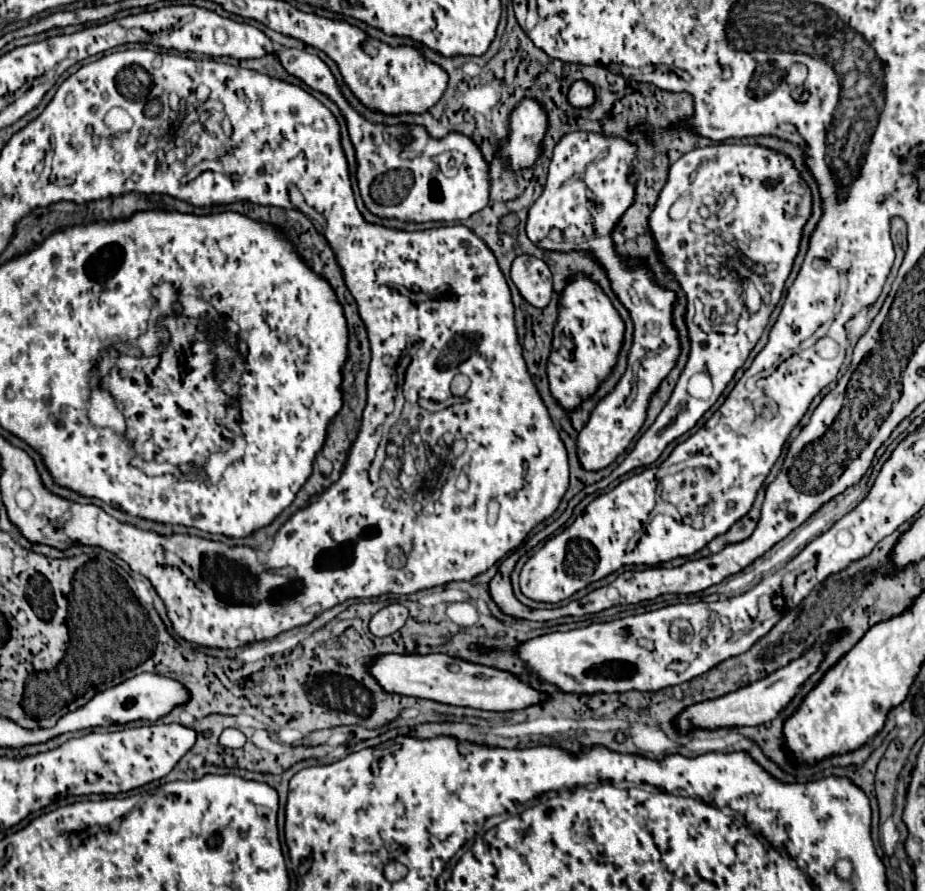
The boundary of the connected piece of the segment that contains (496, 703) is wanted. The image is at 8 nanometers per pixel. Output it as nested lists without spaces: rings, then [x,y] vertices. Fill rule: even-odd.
[[[427,654],[427,656],[379,656],[371,666],[369,672],[373,678],[393,694],[401,696],[413,696],[413,698],[427,698],[441,704],[453,704],[453,706],[469,706],[479,710],[519,710],[527,708],[531,704],[537,704],[545,700],[545,694],[529,688],[529,684],[521,684],[519,680],[513,680],[509,672],[501,672],[495,668],[487,668],[481,664],[471,664],[465,660],[453,660],[447,654]]]

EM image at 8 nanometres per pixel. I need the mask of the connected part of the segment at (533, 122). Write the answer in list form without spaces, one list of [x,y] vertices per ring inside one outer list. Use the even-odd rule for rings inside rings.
[[[523,100],[511,116],[511,134],[503,144],[503,156],[513,170],[533,166],[539,156],[539,144],[547,130],[547,114],[535,100]]]

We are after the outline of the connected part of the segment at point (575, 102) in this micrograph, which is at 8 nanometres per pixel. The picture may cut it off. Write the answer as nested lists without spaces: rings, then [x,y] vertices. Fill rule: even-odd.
[[[577,80],[569,86],[569,92],[567,92],[567,98],[569,98],[569,104],[573,108],[585,108],[585,104],[593,104],[595,102],[595,90],[589,82],[585,80]],[[583,98],[583,100],[579,100]]]

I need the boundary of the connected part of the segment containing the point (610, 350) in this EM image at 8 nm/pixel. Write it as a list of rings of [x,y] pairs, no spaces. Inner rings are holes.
[[[575,274],[567,278],[567,286],[559,298],[559,316],[553,330],[551,354],[547,360],[549,392],[565,412],[573,412],[579,404],[591,398],[599,384],[611,374],[617,364],[617,354],[623,346],[625,322],[613,308],[613,302],[605,292],[591,282],[587,274]],[[561,332],[573,338],[575,348],[569,350],[561,342]]]

